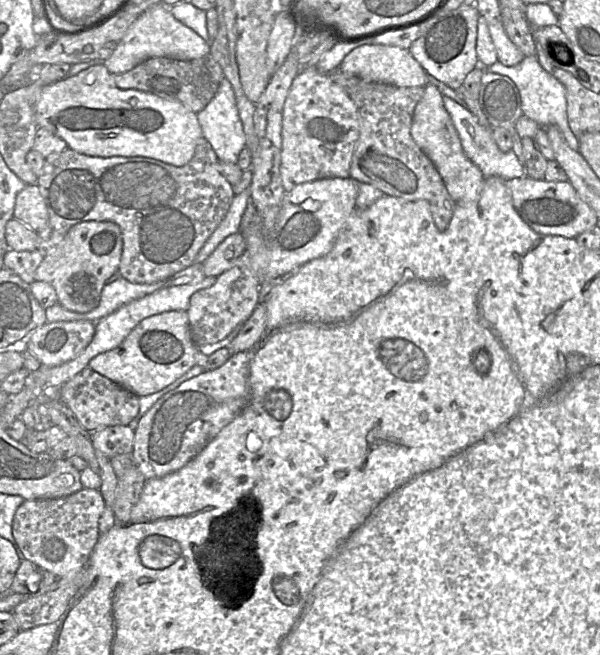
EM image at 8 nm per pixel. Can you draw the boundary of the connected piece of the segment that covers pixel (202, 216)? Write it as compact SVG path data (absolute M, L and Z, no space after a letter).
M202 137L195 148L194 156L192 159L184 166L177 167L157 159L133 156L113 156L113 157L96 157L89 156L79 153L69 147L61 152L56 152L50 154L45 158L43 169L38 176L37 185L39 187L40 193L45 201L48 210L48 223L45 229L39 231L38 234L38 246L37 250L45 257L53 248L55 248L65 237L69 229L83 221L111 221L116 223L122 234L123 246L122 254L119 262L118 272L121 277L132 283L146 283L151 284L158 281L164 281L181 270L191 266L195 258L203 247L207 239L215 231L218 225L221 223L225 215L227 214L232 200L234 198L234 192L232 185L223 177L219 171L220 160L218 159L215 151L213 150L211 144Z

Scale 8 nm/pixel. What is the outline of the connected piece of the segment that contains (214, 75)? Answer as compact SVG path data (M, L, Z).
M210 53L189 61L151 57L127 72L113 75L118 88L137 89L164 99L175 100L195 113L203 110L213 99L224 77L223 70Z

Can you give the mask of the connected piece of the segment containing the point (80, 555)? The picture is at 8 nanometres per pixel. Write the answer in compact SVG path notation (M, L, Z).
M82 488L61 498L24 500L17 508L12 534L23 557L57 578L87 566L99 538L99 519L105 508L100 489Z

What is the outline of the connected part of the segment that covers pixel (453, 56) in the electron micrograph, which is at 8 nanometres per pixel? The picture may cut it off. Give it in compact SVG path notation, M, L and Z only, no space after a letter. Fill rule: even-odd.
M475 4L461 6L452 11L442 8L420 25L420 35L411 44L409 52L427 74L453 90L460 89L466 75L479 65L476 54L479 16Z

